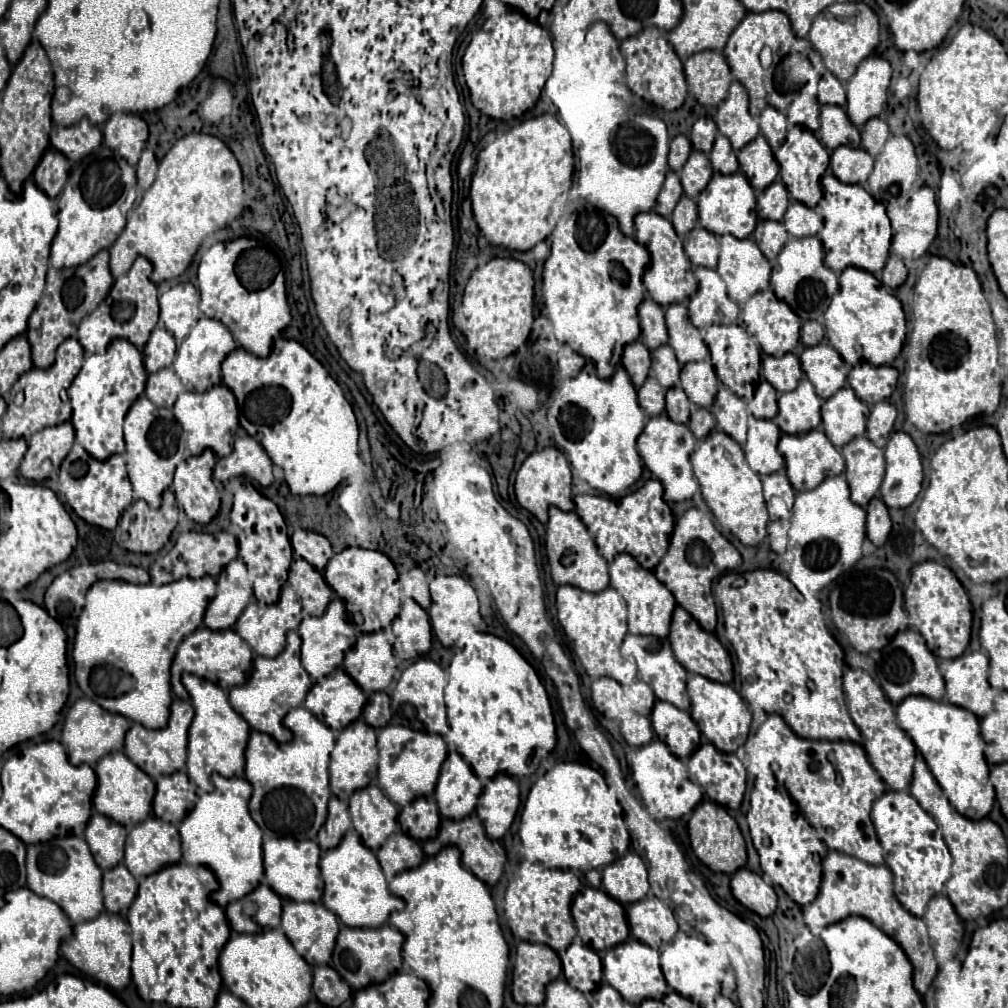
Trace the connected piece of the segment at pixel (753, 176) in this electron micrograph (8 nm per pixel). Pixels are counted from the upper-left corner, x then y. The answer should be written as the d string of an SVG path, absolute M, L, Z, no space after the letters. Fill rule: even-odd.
M756 136L738 152L742 174L756 190L764 190L778 176L778 164L764 136Z

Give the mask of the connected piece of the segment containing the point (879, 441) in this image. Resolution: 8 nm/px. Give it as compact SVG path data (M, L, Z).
M878 402L870 416L868 416L868 424L866 424L866 436L878 446L884 448L890 432L894 428L894 420L896 420L896 408L888 402Z

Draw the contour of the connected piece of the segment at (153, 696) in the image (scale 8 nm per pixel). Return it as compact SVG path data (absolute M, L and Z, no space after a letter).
M212 576L198 578L198 580L184 578L180 582L172 582L172 584L164 584L164 586L156 586L156 584L128 584L128 582L122 582L122 580L100 580L92 588L90 588L91 586L92 584L84 592L84 606L82 606L82 614L78 616L78 622L76 622L76 638L73 640L72 647L74 678L76 678L78 686L80 686L80 690L90 700L98 702L104 710L110 710L112 714L122 714L124 718L128 718L132 722L138 722L138 724L142 724L146 728L166 728L166 722L168 722L168 716L170 716L170 704L172 704L172 686L170 686L170 664L172 664L172 658L176 654L178 644L188 634L192 634L194 630L198 630L202 626L204 612L206 612L210 600L216 594L216 580Z

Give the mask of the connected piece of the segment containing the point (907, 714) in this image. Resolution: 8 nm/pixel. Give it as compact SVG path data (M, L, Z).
M910 696L896 706L898 724L912 738L926 758L936 782L948 796L950 804L966 818L986 818L994 806L994 786L990 782L988 762L982 754L980 720L952 704L936 702L926 696Z

